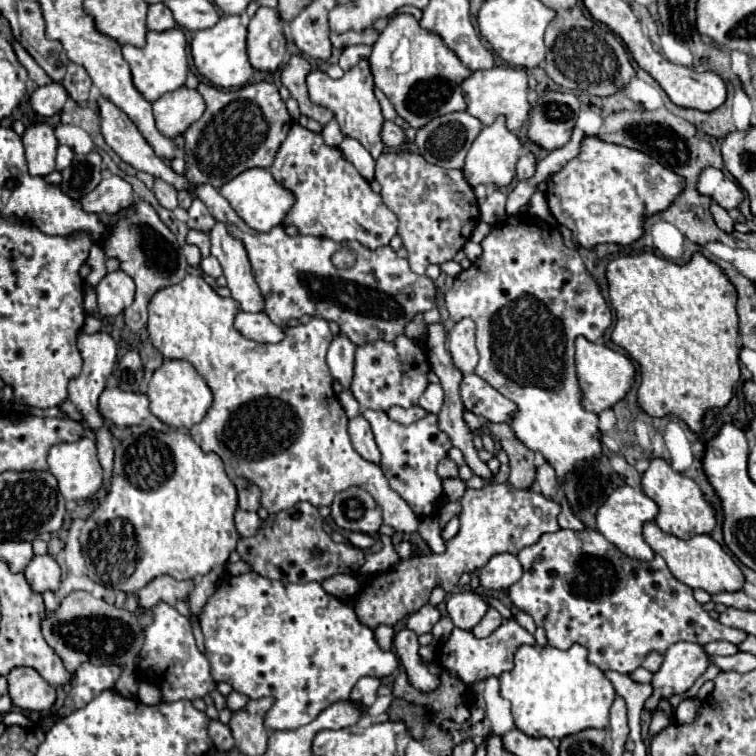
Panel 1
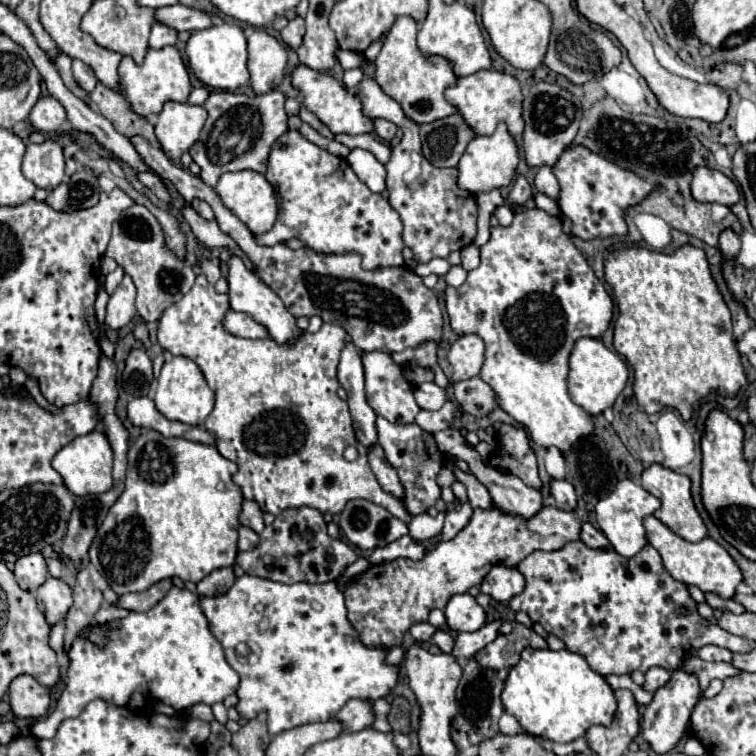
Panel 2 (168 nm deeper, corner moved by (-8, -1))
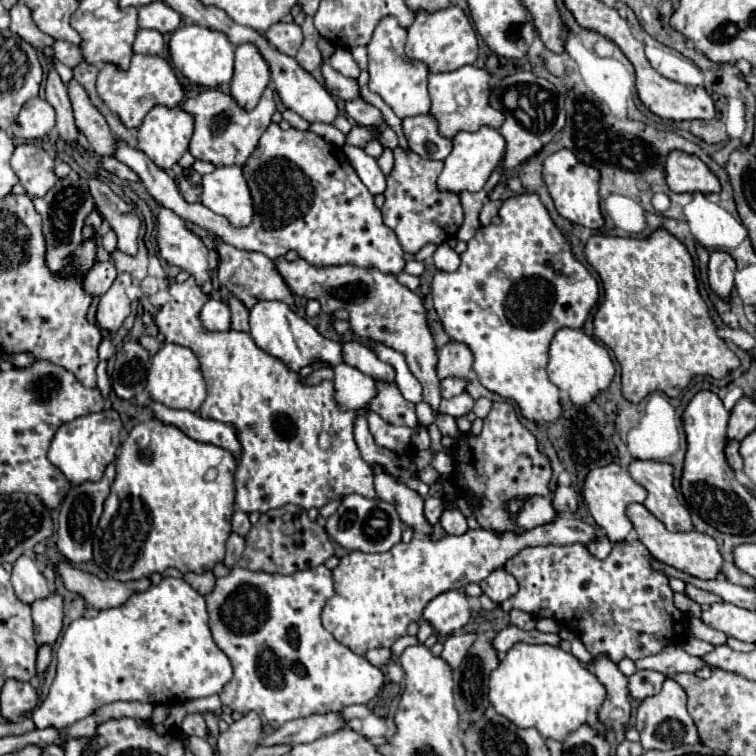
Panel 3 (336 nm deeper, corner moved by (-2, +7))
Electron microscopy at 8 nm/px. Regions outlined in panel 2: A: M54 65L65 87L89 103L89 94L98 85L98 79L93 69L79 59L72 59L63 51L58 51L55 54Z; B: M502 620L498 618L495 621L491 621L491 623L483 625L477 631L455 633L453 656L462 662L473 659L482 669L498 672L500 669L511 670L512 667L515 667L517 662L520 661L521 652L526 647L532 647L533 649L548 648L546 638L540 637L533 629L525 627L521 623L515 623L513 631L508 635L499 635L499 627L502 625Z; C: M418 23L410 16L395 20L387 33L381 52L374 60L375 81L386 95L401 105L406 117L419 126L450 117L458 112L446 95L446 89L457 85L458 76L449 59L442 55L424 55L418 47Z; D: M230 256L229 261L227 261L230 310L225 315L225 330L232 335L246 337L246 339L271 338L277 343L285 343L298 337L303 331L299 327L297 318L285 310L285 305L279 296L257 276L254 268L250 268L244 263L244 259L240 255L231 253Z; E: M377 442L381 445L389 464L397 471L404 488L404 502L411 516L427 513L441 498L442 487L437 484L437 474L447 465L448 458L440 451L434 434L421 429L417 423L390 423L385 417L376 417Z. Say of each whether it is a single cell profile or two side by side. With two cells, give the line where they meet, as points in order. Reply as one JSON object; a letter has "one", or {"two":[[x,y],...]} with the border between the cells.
{"A":{"two":[[72,59],[72,77],[78,86],[88,94]]},"B":{"two":[[499,635],[483,646],[472,658]]},"C":"one","D":{"two":[[230,310],[244,311],[250,314],[264,326],[269,337]]},"E":"one"}

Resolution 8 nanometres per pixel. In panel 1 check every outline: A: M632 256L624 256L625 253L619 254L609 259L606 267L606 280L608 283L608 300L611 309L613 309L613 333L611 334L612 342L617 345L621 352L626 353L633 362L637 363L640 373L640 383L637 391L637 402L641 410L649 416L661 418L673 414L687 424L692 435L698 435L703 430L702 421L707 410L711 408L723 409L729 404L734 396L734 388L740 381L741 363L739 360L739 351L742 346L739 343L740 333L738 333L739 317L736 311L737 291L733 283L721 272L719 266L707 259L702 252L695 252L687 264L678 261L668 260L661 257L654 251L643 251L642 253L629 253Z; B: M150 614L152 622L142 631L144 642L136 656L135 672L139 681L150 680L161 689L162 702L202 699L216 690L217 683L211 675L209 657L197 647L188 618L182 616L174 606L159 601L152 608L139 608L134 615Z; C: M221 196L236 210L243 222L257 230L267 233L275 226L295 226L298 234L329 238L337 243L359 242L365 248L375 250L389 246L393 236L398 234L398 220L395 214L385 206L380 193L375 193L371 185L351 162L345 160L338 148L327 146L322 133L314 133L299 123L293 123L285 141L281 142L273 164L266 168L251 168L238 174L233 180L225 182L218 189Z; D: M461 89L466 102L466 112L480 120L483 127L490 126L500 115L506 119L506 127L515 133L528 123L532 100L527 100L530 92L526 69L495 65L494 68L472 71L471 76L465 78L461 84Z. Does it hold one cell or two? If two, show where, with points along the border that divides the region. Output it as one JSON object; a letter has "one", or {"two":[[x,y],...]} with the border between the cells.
{"A":"one","B":"one","C":{"two":[[268,169],[272,177],[293,196],[292,204],[280,224]]},"D":"one"}

